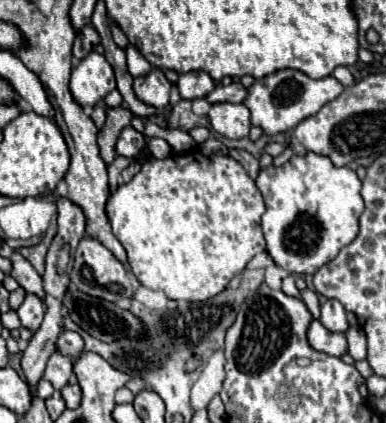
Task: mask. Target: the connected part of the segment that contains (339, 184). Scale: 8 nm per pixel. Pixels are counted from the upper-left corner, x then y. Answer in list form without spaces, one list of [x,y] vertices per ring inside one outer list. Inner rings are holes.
[[[308,152],[304,156],[294,154],[282,166],[270,164],[266,168],[260,168],[256,176],[256,186],[262,192],[266,204],[266,212],[262,216],[266,250],[272,260],[288,274],[314,274],[358,234],[358,218],[364,212],[364,200],[360,196],[362,182],[352,168],[336,168],[332,160],[328,160],[328,156],[314,152]]]

